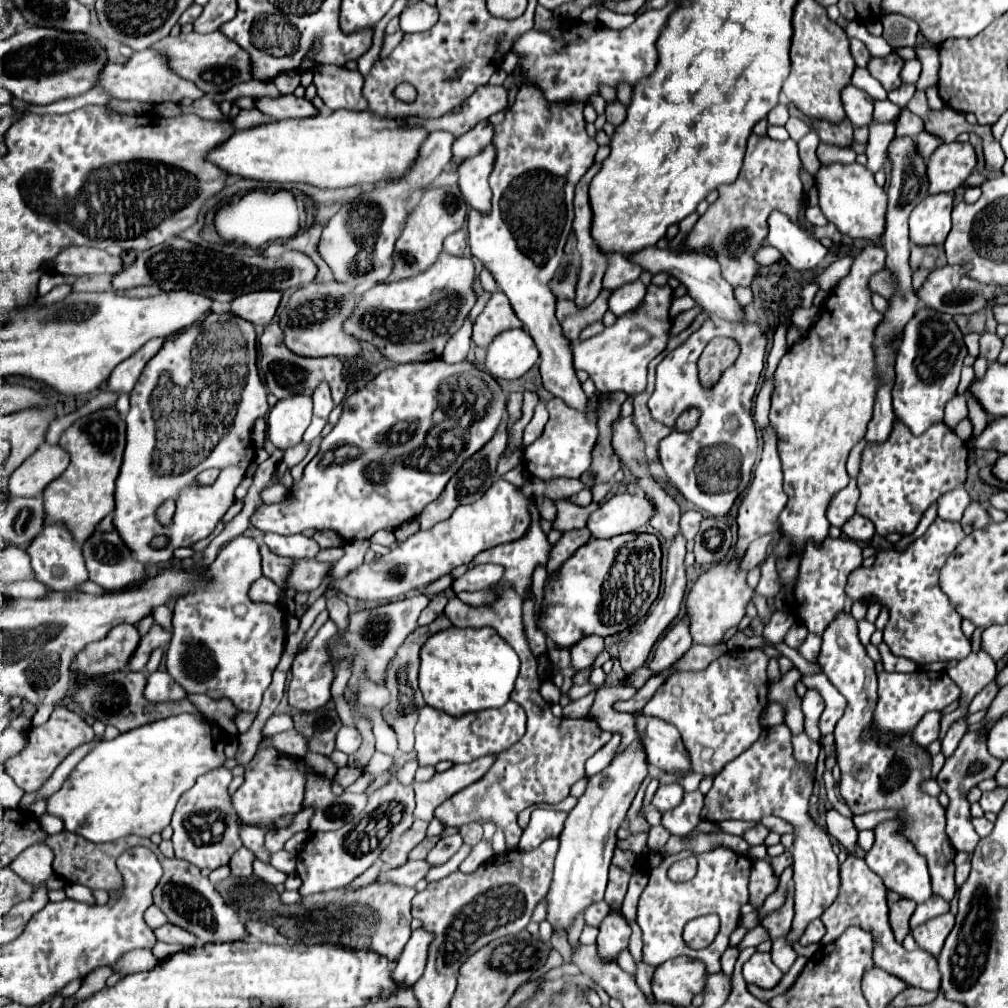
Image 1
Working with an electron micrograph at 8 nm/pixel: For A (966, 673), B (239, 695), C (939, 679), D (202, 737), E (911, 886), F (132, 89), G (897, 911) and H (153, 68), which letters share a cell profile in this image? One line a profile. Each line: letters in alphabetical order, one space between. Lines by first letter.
A
B
C
D
E
F H
G

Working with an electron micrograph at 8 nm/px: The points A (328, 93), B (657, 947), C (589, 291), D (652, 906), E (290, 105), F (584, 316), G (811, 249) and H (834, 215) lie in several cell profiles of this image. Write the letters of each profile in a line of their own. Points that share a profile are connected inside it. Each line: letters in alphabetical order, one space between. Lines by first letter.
A
B D
C
E
F
G
H

